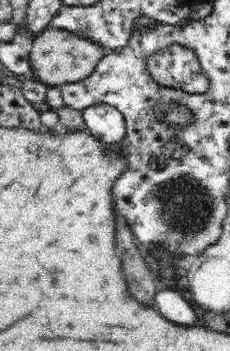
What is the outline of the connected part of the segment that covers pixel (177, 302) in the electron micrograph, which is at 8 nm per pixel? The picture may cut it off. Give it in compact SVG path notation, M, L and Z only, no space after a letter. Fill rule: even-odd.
M172 290L159 291L155 295L155 309L169 321L177 323L177 325L185 325L191 327L197 321L195 309L191 307L191 302L186 301L182 296L182 292Z

